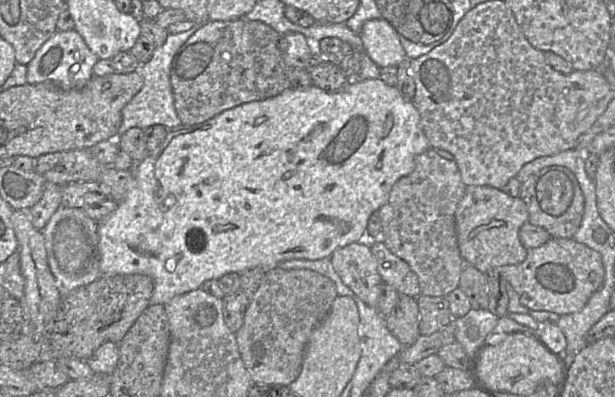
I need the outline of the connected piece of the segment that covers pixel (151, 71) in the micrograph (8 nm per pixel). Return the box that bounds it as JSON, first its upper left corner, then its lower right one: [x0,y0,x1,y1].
[116,22,206,137]

